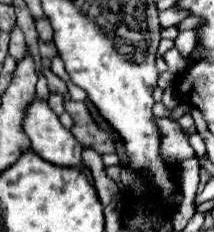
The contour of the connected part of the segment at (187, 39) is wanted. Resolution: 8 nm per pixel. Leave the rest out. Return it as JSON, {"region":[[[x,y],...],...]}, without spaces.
{"region":[[[187,30],[180,32],[174,40],[174,44],[186,59],[189,65],[193,63],[192,52],[198,42],[198,33],[196,30]]]}

